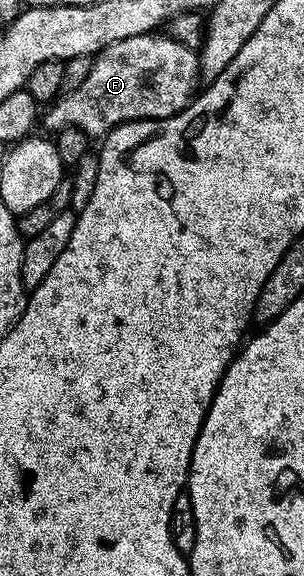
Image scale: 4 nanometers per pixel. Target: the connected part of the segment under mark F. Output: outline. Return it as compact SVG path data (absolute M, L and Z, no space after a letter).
M146 32L133 38L121 38L121 42L113 42L95 53L85 82L81 82L77 90L62 93L42 113L41 124L51 134L76 128L89 138L102 138L125 122L175 116L191 103L200 84L196 49L166 34Z

